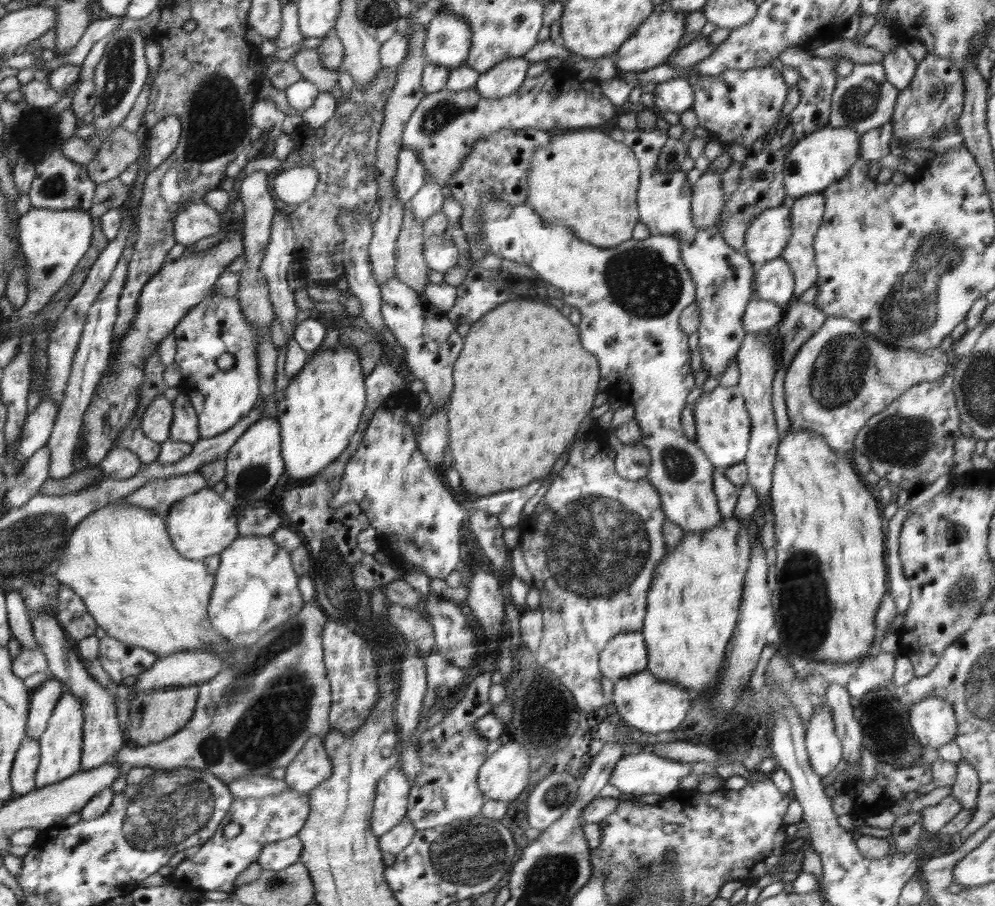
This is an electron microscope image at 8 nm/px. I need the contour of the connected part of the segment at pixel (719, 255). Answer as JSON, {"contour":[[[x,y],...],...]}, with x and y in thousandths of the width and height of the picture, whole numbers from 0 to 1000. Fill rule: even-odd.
{"contour":[[[619,139],[613,147],[619,156],[629,159],[639,170],[643,187],[646,188],[645,202],[641,208],[643,245],[652,252],[654,259],[679,259],[685,272],[685,286],[699,313],[697,333],[704,341],[701,365],[705,404],[711,415],[722,418],[731,408],[736,394],[741,393],[750,368],[747,349],[757,327],[758,290],[746,276],[736,275],[720,249],[705,253],[696,248],[693,234],[693,216],[696,216],[696,212],[693,212],[689,190],[669,190],[659,185],[672,146],[661,141],[651,146],[642,142],[631,146]]]}

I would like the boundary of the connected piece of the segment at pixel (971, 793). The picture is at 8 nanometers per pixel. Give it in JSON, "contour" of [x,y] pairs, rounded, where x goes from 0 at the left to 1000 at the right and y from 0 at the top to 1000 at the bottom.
{"contour":[[[968,837],[962,842],[962,855],[956,877],[966,885],[967,893],[973,893],[977,898],[981,894],[984,868],[981,849]]]}

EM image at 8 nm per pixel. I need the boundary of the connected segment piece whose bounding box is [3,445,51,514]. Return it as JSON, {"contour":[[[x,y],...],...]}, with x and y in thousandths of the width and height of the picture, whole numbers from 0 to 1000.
{"contour":[[[44,491],[27,508],[16,532],[9,538],[5,545],[3,567],[10,562],[20,561],[39,543],[40,536],[49,528],[50,507],[50,493]]]}

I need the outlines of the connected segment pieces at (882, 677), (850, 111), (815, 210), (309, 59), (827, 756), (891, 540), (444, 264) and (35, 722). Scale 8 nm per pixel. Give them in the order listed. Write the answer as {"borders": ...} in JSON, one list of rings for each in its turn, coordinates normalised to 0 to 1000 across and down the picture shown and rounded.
{"borders":[[[[892,720],[868,726],[849,757],[852,767],[864,773],[876,760],[895,757],[899,735],[901,724]]],[[[885,68],[858,72],[853,84],[842,84],[838,93],[832,137],[835,141],[856,141],[866,150],[878,141],[884,141],[895,135],[904,103],[904,99],[892,91]]],[[[825,213],[808,215],[799,220],[794,232],[796,258],[790,275],[788,275],[788,279],[784,284],[793,291],[799,309],[797,325],[798,328],[803,328],[821,310],[821,296],[817,273],[819,258],[822,256],[829,233],[829,219]]],[[[319,54],[312,57],[296,57],[295,73],[306,87],[315,91],[321,100],[333,102],[341,92],[343,81],[340,77],[329,76],[321,65]]],[[[820,780],[809,806],[809,822],[816,850],[828,859],[847,839],[847,823],[838,808],[835,781]]],[[[911,551],[908,560],[903,561],[901,567],[892,575],[892,639],[895,643],[895,657],[899,663],[903,678],[910,677],[915,668],[915,656],[917,651],[913,638],[909,636],[907,620],[904,615],[904,592],[905,586],[914,565],[915,552]]],[[[446,258],[426,263],[426,286],[434,300],[452,299],[460,291],[460,274]]],[[[51,745],[47,752],[44,752],[33,763],[30,798],[27,802],[28,813],[39,818],[40,812],[47,806],[48,797],[54,781],[56,781],[58,772],[65,763],[64,755]]]]}

